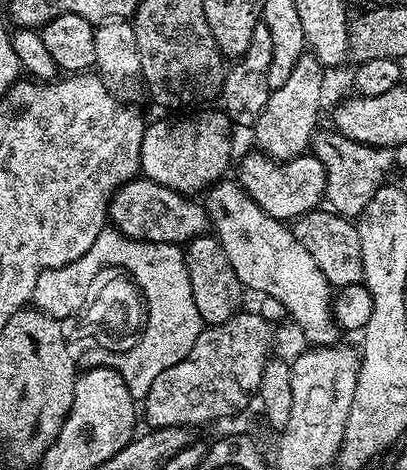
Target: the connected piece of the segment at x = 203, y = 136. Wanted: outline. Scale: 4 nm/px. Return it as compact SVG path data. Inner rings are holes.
M198 109L192 113L182 113L179 119L158 119L155 123L151 122L147 126L144 133L144 141L142 142L142 165L141 174L145 178L151 179L154 183L164 185L173 191L183 193L194 193L190 191L205 192L214 186L223 178L222 175L226 170L231 170L232 159L230 163L230 130L232 124L229 115L225 110L218 111L202 111L206 109Z

